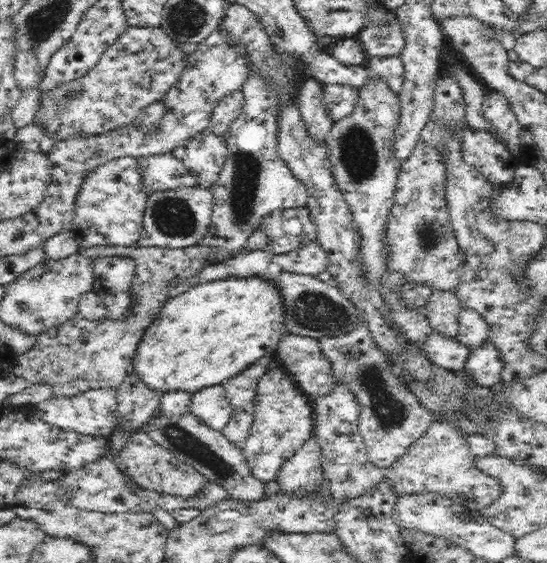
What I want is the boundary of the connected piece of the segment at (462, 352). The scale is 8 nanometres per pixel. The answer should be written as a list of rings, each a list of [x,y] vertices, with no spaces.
[[[435,332],[425,342],[429,360],[451,371],[466,369],[470,349],[471,347],[461,342],[456,336],[450,337]]]

